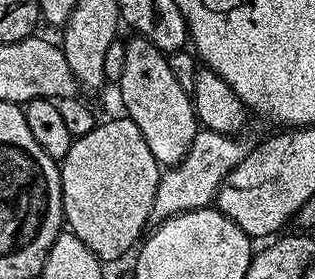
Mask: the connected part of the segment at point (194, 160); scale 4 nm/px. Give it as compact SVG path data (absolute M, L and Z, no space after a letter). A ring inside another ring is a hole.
M199 128L192 140L192 148L188 148L184 160L162 170L156 184L153 217L165 220L189 210L207 209L217 199L218 189L222 187L232 168L236 168L236 164L240 164L240 160L244 160L244 156L251 149L251 143L246 143L242 136Z

